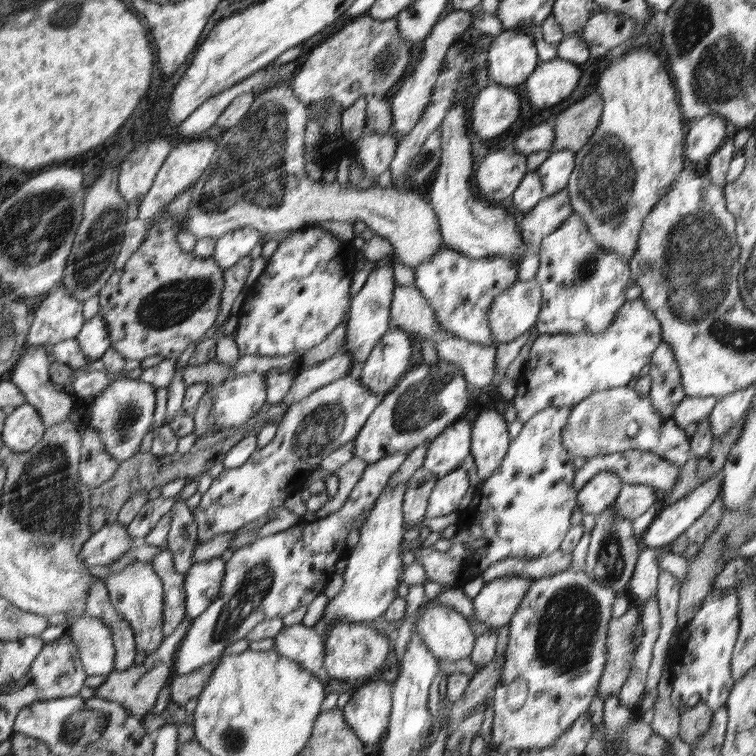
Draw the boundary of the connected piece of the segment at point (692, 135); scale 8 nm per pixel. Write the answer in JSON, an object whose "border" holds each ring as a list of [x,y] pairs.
{"border":[[[709,114],[694,119],[688,128],[687,155],[691,164],[709,158],[725,142],[725,119],[719,114]]]}

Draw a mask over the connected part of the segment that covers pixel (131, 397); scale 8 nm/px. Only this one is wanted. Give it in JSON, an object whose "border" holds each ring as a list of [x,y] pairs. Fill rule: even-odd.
{"border":[[[122,376],[103,388],[95,397],[91,407],[89,426],[100,430],[100,439],[106,447],[106,453],[118,462],[128,461],[128,458],[132,459],[138,452],[144,434],[148,434],[154,410],[156,410],[154,385],[142,382],[140,379],[130,380],[130,378]]]}

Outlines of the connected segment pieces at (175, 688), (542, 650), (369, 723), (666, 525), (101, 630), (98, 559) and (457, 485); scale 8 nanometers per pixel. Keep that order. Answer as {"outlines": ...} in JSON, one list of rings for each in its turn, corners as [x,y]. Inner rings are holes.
{"outlines":[[[[210,661],[207,665],[198,668],[194,673],[173,676],[169,683],[170,696],[173,702],[182,706],[188,704],[192,698],[197,698],[202,695],[204,687],[208,684],[216,661]]],[[[569,567],[562,572],[534,579],[508,624],[503,669],[493,691],[493,723],[489,740],[497,754],[505,755],[513,748],[519,751],[547,748],[559,740],[581,714],[588,712],[606,664],[606,632],[612,618],[612,604],[612,587],[600,585],[584,567]]],[[[373,679],[354,692],[343,708],[347,725],[361,741],[374,744],[382,738],[394,707],[394,686],[388,681]]],[[[723,474],[714,475],[682,501],[659,510],[641,535],[641,545],[655,549],[671,544],[720,496],[723,484]]],[[[87,614],[74,621],[70,634],[79,644],[89,675],[109,675],[113,671],[115,648],[111,630],[99,618]]],[[[118,522],[103,526],[88,540],[80,560],[90,566],[108,566],[119,561],[132,547],[133,538]]],[[[460,468],[455,473],[448,474],[447,477],[438,478],[432,493],[430,494],[425,519],[436,518],[436,516],[446,516],[454,512],[461,504],[462,496],[468,490],[468,474],[466,468]]]]}

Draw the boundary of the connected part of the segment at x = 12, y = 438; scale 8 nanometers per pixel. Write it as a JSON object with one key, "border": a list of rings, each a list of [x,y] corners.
{"border":[[[30,403],[12,410],[3,433],[5,444],[16,453],[35,449],[48,433],[44,420],[38,408]]]}

